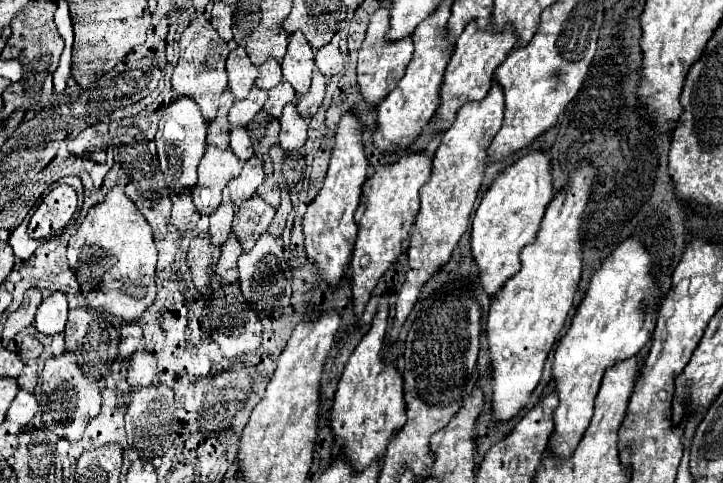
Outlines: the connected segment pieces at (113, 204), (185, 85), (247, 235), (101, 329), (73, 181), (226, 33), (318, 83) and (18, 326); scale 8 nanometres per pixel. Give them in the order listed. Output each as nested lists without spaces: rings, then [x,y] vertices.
[[[120,188],[110,190],[102,204],[88,210],[86,220],[68,242],[68,262],[76,272],[84,304],[126,322],[136,322],[146,306],[150,306],[138,304],[136,290],[142,290],[142,286],[154,286],[156,246],[152,230],[134,202]]]
[[[198,16],[190,22],[190,26],[180,36],[180,60],[172,74],[172,88],[178,96],[192,98],[206,120],[214,120],[218,112],[218,100],[226,90],[226,70],[224,62],[228,56],[228,44],[220,40],[210,20]]]
[[[256,194],[236,210],[234,222],[232,222],[232,232],[240,240],[240,246],[244,252],[248,252],[252,248],[252,244],[256,244],[256,240],[264,232],[268,232],[268,226],[272,222],[274,214],[276,214],[276,210],[272,206],[268,206]]]
[[[86,308],[70,310],[64,330],[66,352],[72,352],[74,356],[84,356],[84,352],[98,352],[98,344],[106,346],[106,340],[110,340],[110,328],[106,328],[102,316],[106,314],[90,312]]]
[[[66,176],[66,178],[62,178],[58,181],[59,183],[64,183],[64,184],[70,184],[70,186],[72,186],[72,188],[75,188],[77,193],[78,193],[78,207],[77,207],[77,212],[76,212],[76,217],[77,218],[81,208],[82,208],[82,204],[83,204],[83,198],[84,198],[84,189],[83,189],[83,185],[80,184],[80,180],[78,180],[78,178],[76,178],[76,176]]]
[[[218,2],[218,4],[214,6],[214,10],[212,10],[212,22],[214,22],[214,28],[218,30],[218,34],[220,34],[224,40],[230,40],[230,38],[232,38],[230,18],[232,18],[230,6]]]
[[[314,72],[312,76],[312,86],[310,86],[310,92],[302,98],[298,98],[296,102],[296,108],[298,108],[298,114],[304,118],[304,120],[310,120],[320,104],[322,104],[322,98],[324,98],[324,86],[326,86],[326,78],[320,74],[320,72]]]
[[[36,288],[28,290],[20,308],[8,316],[8,322],[4,326],[4,338],[14,338],[22,328],[30,326],[40,302],[42,302],[42,294]]]

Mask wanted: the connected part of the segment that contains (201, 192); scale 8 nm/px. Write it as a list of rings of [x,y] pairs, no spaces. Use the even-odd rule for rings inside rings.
[[[214,146],[206,148],[206,154],[198,166],[198,182],[192,188],[192,200],[198,214],[210,216],[216,212],[222,190],[240,174],[240,168],[240,160],[236,160],[230,150],[220,150]]]

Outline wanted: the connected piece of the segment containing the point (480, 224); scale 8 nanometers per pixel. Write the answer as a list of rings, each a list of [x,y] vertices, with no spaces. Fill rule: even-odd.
[[[544,150],[520,156],[512,166],[498,172],[472,220],[472,254],[480,268],[480,280],[490,296],[496,296],[504,282],[520,270],[520,252],[536,240],[544,210],[554,198],[552,162]]]

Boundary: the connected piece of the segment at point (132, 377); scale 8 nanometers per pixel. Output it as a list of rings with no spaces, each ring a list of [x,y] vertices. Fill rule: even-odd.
[[[136,350],[128,362],[130,390],[152,386],[156,378],[156,360],[148,350]]]

